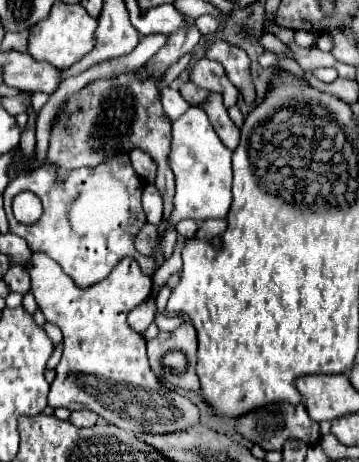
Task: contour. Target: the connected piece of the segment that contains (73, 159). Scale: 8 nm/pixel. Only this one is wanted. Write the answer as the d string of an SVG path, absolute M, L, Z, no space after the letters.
M184 25L180 31L174 31L174 35L168 35L166 45L148 61L148 67L152 67L156 73L148 81L138 81L134 75L118 75L112 79L100 79L86 85L80 95L74 95L68 99L68 109L72 111L72 121L64 127L56 127L50 137L50 149L46 163L56 163L60 171L76 169L76 167L96 167L106 157L128 153L132 149L142 149L152 155L152 159L158 165L158 177L156 187L164 199L164 217L172 215L174 209L174 175L168 167L168 151L170 151L170 119L162 111L160 103L160 89L158 89L158 77L166 71L168 65L178 61L184 53L190 53L194 45L200 41L200 31L196 25Z

